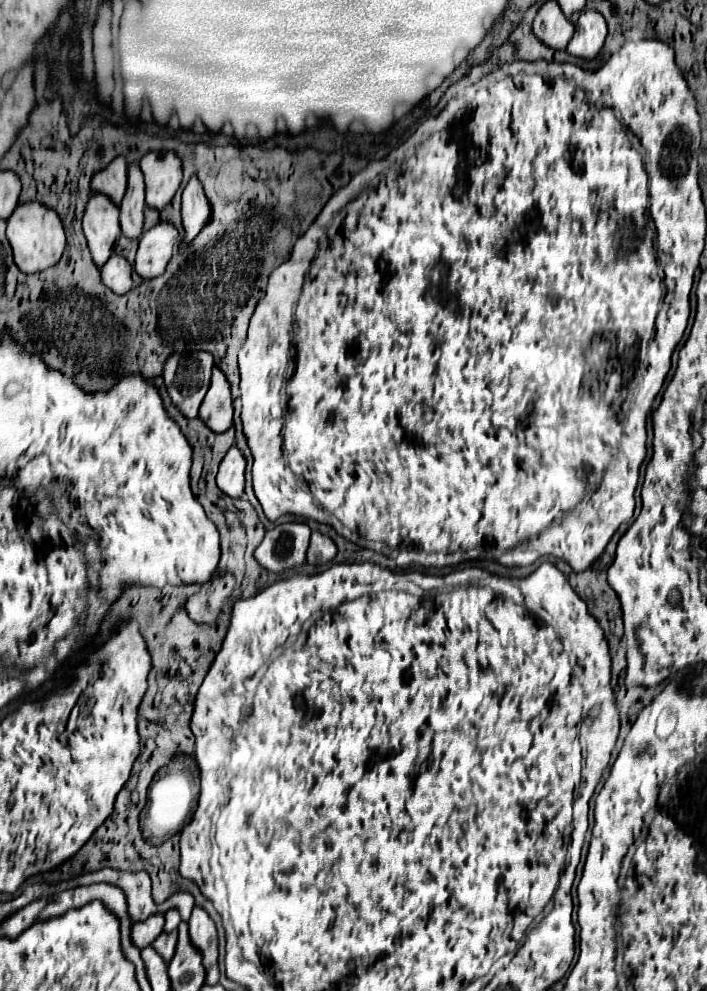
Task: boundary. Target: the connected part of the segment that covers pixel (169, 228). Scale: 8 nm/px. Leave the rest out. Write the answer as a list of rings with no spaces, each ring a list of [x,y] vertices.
[[[158,221],[152,229],[148,229],[136,253],[136,271],[144,279],[152,279],[164,273],[168,261],[172,259],[172,251],[180,241],[178,229],[170,221]]]

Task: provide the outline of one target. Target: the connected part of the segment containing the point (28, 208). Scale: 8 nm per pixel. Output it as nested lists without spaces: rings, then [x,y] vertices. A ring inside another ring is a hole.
[[[38,201],[22,203],[14,209],[14,213],[8,217],[6,237],[12,245],[16,265],[20,267],[20,271],[26,273],[38,273],[52,267],[60,259],[60,251],[64,251],[66,247],[66,231],[60,215]]]

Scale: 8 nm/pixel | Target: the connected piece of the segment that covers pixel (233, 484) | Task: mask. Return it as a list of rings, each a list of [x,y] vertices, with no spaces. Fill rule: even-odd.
[[[232,445],[220,463],[220,471],[216,475],[218,487],[230,497],[242,497],[244,469],[246,469],[246,459],[244,459],[242,451],[236,445]]]

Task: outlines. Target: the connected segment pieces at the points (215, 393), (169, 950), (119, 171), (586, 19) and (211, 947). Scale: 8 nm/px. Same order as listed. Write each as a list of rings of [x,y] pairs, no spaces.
[[[220,367],[212,369],[210,389],[200,405],[200,419],[212,431],[226,431],[232,427],[232,397],[230,397],[230,383]]]
[[[172,931],[172,933],[162,933],[162,935],[152,943],[152,947],[154,947],[154,949],[166,959],[166,963],[168,963],[168,959],[174,957],[176,941],[178,941],[178,933],[176,933],[176,931]]]
[[[122,155],[114,157],[108,167],[94,173],[90,185],[98,193],[106,193],[114,203],[120,203],[126,193],[126,159]]]
[[[582,11],[576,23],[576,33],[568,43],[566,51],[574,57],[594,59],[604,45],[606,33],[608,33],[606,21],[598,11]]]
[[[196,905],[188,925],[190,925],[192,943],[204,955],[204,965],[208,965],[208,963],[218,965],[218,931],[216,931],[216,925],[210,919],[210,915],[202,907]]]

